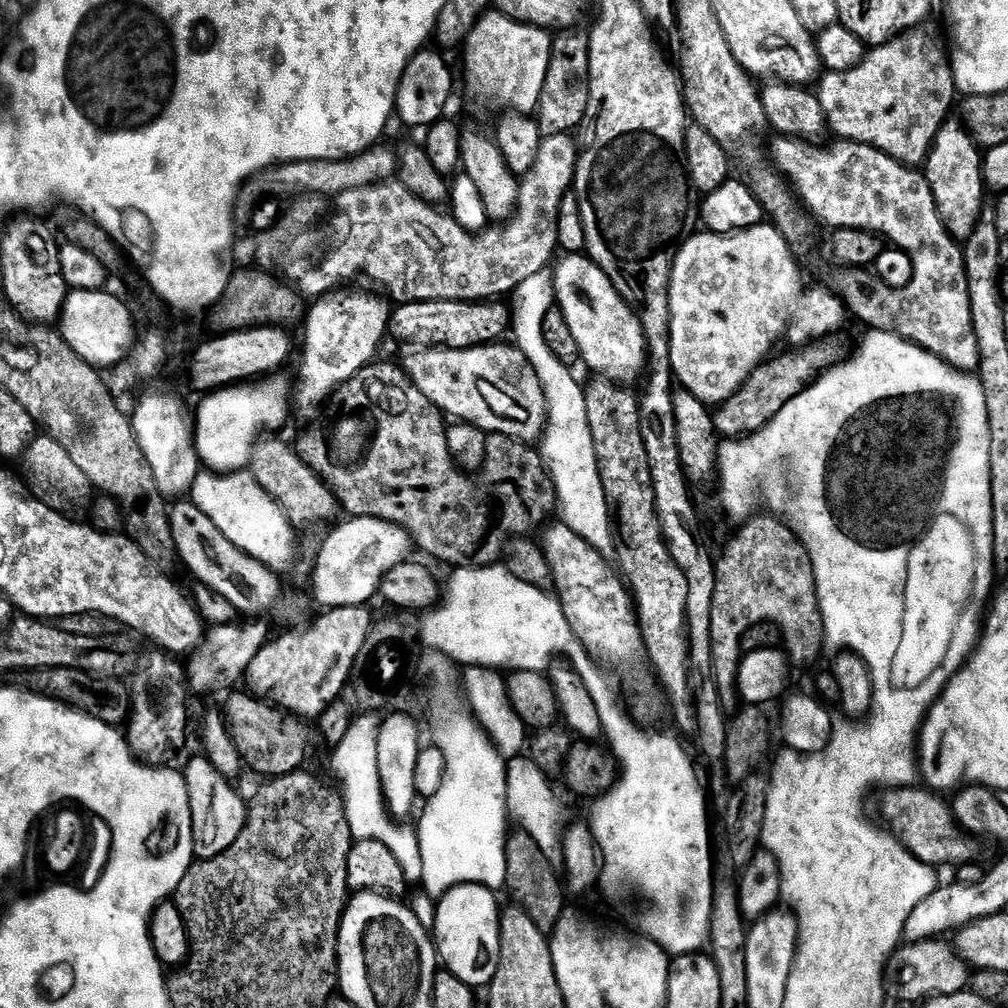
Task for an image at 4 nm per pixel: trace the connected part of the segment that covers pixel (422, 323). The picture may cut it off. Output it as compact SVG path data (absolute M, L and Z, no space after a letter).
M416 300L412 304L400 304L393 307L390 312L391 339L401 340L404 344L416 344L417 349L425 348L453 348L466 350L478 348L481 344L494 344L501 339L500 336L509 331L510 308L507 303L473 302L470 300Z

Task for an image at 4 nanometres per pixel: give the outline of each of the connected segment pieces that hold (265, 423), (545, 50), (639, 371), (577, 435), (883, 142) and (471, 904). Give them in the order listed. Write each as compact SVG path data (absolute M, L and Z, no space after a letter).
M272 374L255 382L229 385L207 393L195 414L193 441L200 462L217 474L243 471L250 463L252 452L265 434L280 429L292 406L292 384L282 376Z
M492 10L481 16L480 21L470 30L468 39L465 40L462 45L462 51L464 51L464 72L468 75L469 94L472 95L478 103L485 104L488 108L504 108L500 110L511 110L513 112L522 112L525 114L535 113L536 107L540 105L540 99L542 98L542 86L546 82L546 70L550 66L550 50L552 49L553 39L554 36L551 31L535 28L533 24L518 22L514 18L504 15L504 13L499 10Z
M568 254L565 260L554 268L556 298L560 312L564 315L566 325L574 336L579 348L579 359L584 359L593 368L597 377L613 380L623 386L632 386L639 376L643 377L648 363L648 343L644 337L644 328L640 324L634 309L618 294L610 278L584 254Z
M563 363L559 368L535 368L542 382L547 400L547 426L540 444L540 453L545 467L555 484L558 510L563 523L604 557L615 557L615 539L601 472L598 470L597 452L594 450L593 435L590 434L586 418L583 387L579 385Z
M925 22L919 28L911 28L893 36L886 43L873 47L863 61L845 72L831 72L821 75L818 80L818 95L822 110L828 119L829 129L842 140L853 140L869 144L882 150L901 164L920 166L928 159L932 143L938 130L949 119L951 110L958 100L954 74L949 60L946 40L936 33L932 22Z
M456 884L437 903L434 943L439 963L476 990L492 983L498 966L502 908L496 905L496 896L481 884Z

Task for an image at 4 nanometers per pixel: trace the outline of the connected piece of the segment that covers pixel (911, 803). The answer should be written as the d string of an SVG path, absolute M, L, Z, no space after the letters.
M909 786L907 788L894 788L885 791L883 796L885 820L883 820L883 823L887 825L893 836L898 837L904 843L906 850L910 850L910 854L914 854L914 858L918 858L924 864L933 866L941 866L940 864L959 866L973 863L975 856L972 855L976 852L977 837L960 827L953 812L953 805L948 800L946 802L940 797L943 795L937 794L924 786Z

